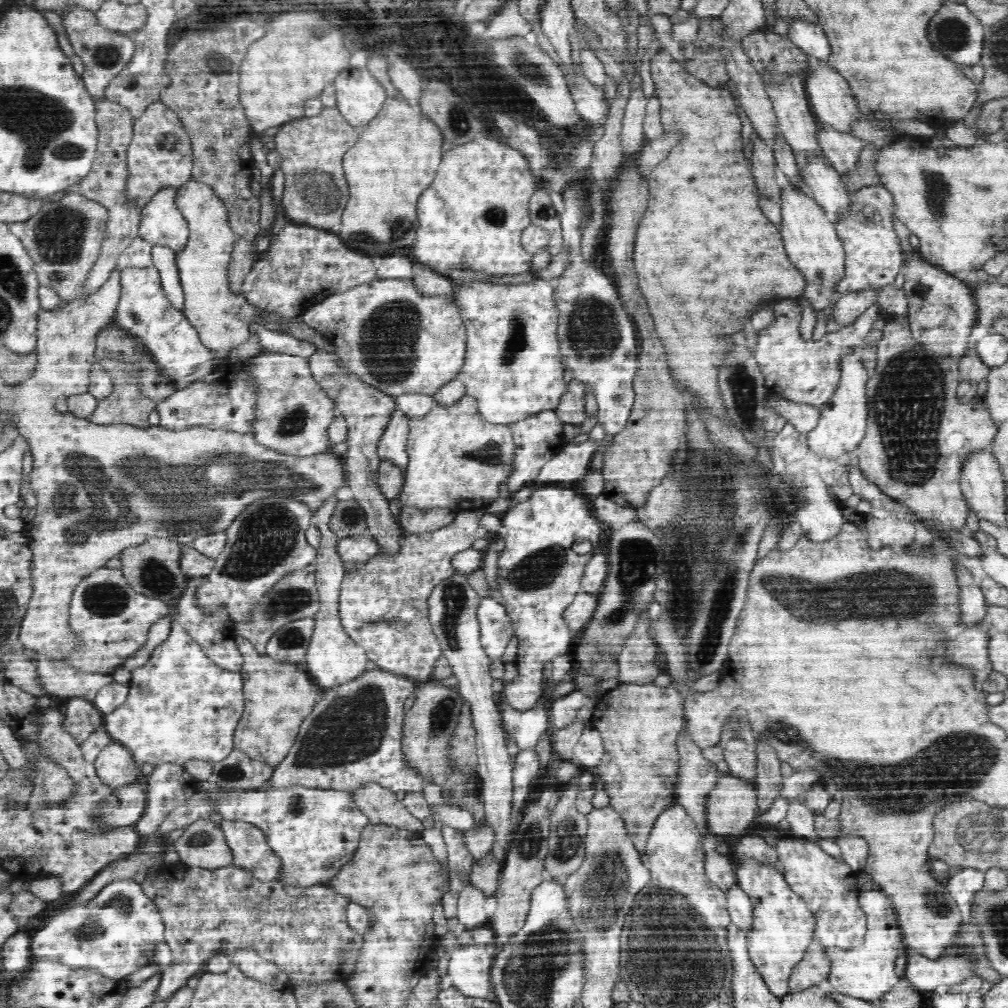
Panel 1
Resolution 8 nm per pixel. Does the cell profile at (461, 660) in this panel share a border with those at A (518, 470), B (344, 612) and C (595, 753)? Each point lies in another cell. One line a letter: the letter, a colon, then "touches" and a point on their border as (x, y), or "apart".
A: apart
B: touches (427, 612)
C: apart

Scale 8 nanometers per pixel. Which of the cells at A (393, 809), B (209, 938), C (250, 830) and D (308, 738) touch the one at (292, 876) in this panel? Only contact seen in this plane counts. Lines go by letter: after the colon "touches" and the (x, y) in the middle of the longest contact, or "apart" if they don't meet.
A: touches (359, 808)
B: touches (300, 885)
C: touches (265, 839)
D: touches (305, 786)

